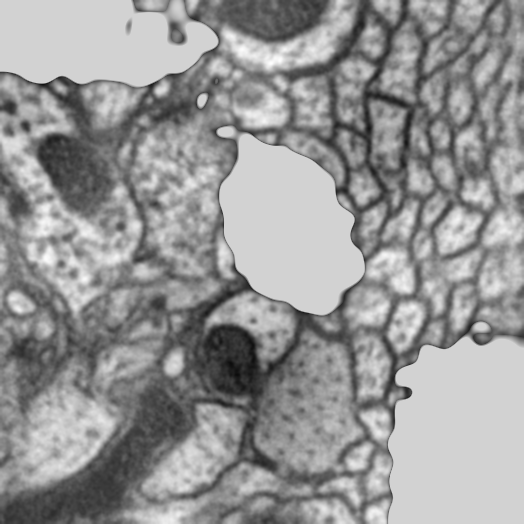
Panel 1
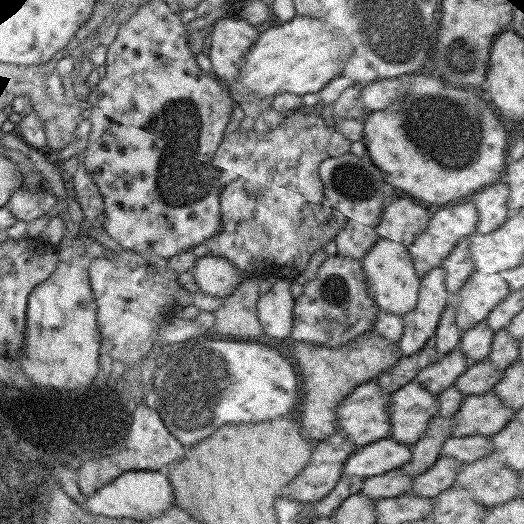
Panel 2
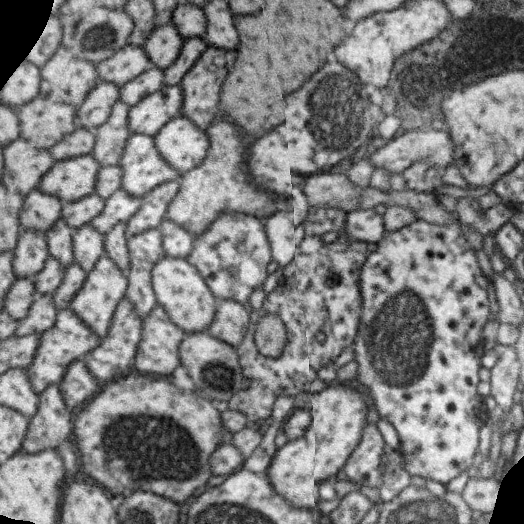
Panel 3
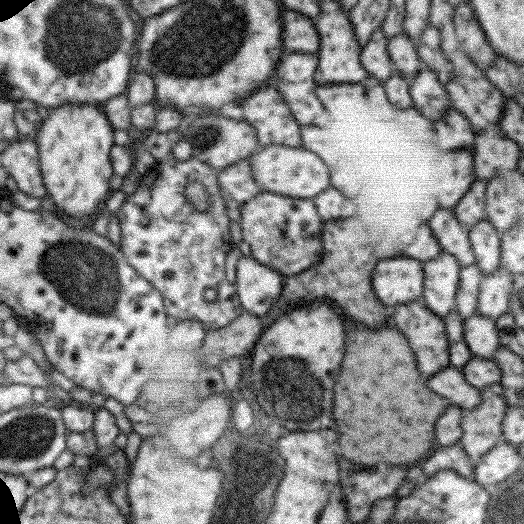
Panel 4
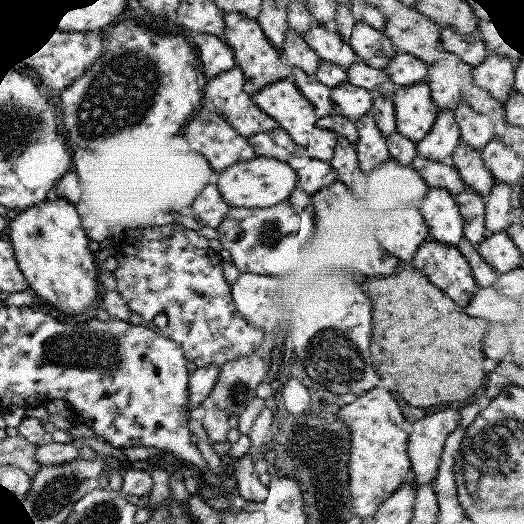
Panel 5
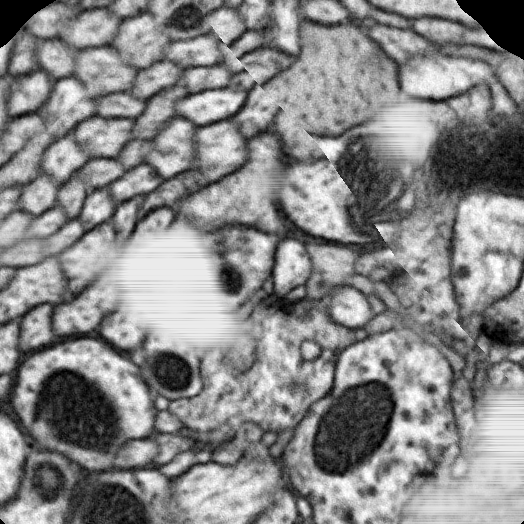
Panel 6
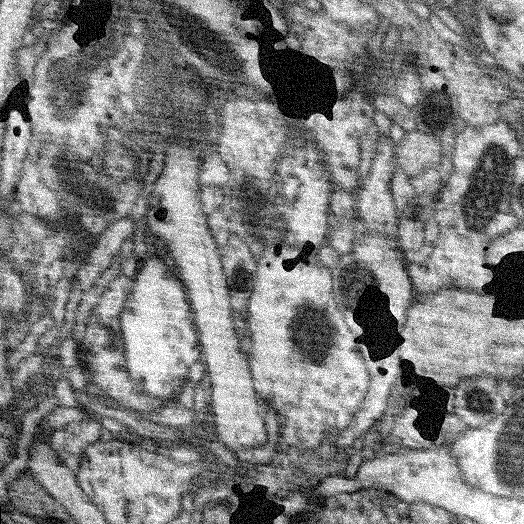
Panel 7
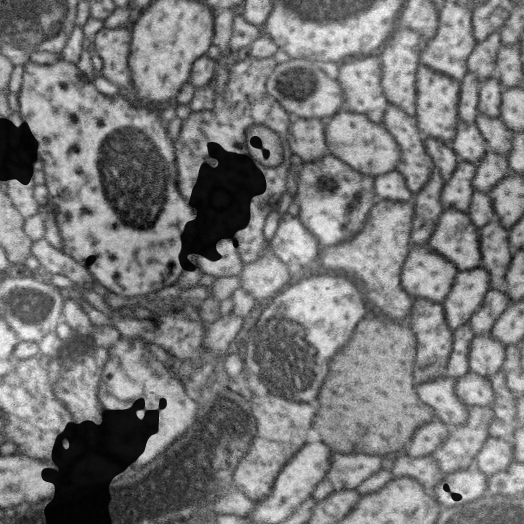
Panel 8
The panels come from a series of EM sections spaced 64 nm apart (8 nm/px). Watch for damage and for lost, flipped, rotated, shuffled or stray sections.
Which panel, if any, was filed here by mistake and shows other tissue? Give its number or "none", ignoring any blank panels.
7

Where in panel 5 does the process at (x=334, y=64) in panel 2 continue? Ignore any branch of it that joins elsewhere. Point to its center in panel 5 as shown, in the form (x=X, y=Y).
(x=51, y=248)

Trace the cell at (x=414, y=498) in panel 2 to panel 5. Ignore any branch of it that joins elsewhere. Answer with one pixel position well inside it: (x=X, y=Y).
(x=499, y=218)

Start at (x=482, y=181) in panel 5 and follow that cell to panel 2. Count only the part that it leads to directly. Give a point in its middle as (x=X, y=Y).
(x=446, y=471)

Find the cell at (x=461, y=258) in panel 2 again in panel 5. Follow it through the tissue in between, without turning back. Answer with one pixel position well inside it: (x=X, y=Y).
(x=282, y=101)

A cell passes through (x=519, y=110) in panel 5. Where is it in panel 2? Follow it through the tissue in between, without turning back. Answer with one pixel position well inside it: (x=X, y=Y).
(x=517, y=519)

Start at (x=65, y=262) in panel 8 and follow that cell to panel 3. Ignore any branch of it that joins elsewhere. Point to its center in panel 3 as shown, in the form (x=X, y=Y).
(x=511, y=312)

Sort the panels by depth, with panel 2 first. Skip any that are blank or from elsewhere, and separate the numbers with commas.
2, 6, 8, 3, 4, 1, 5

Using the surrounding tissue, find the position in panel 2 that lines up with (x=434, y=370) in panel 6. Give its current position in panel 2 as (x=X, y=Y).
(x=121, y=224)

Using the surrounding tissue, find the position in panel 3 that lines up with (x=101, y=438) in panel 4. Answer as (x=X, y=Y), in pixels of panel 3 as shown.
(x=504, y=214)

